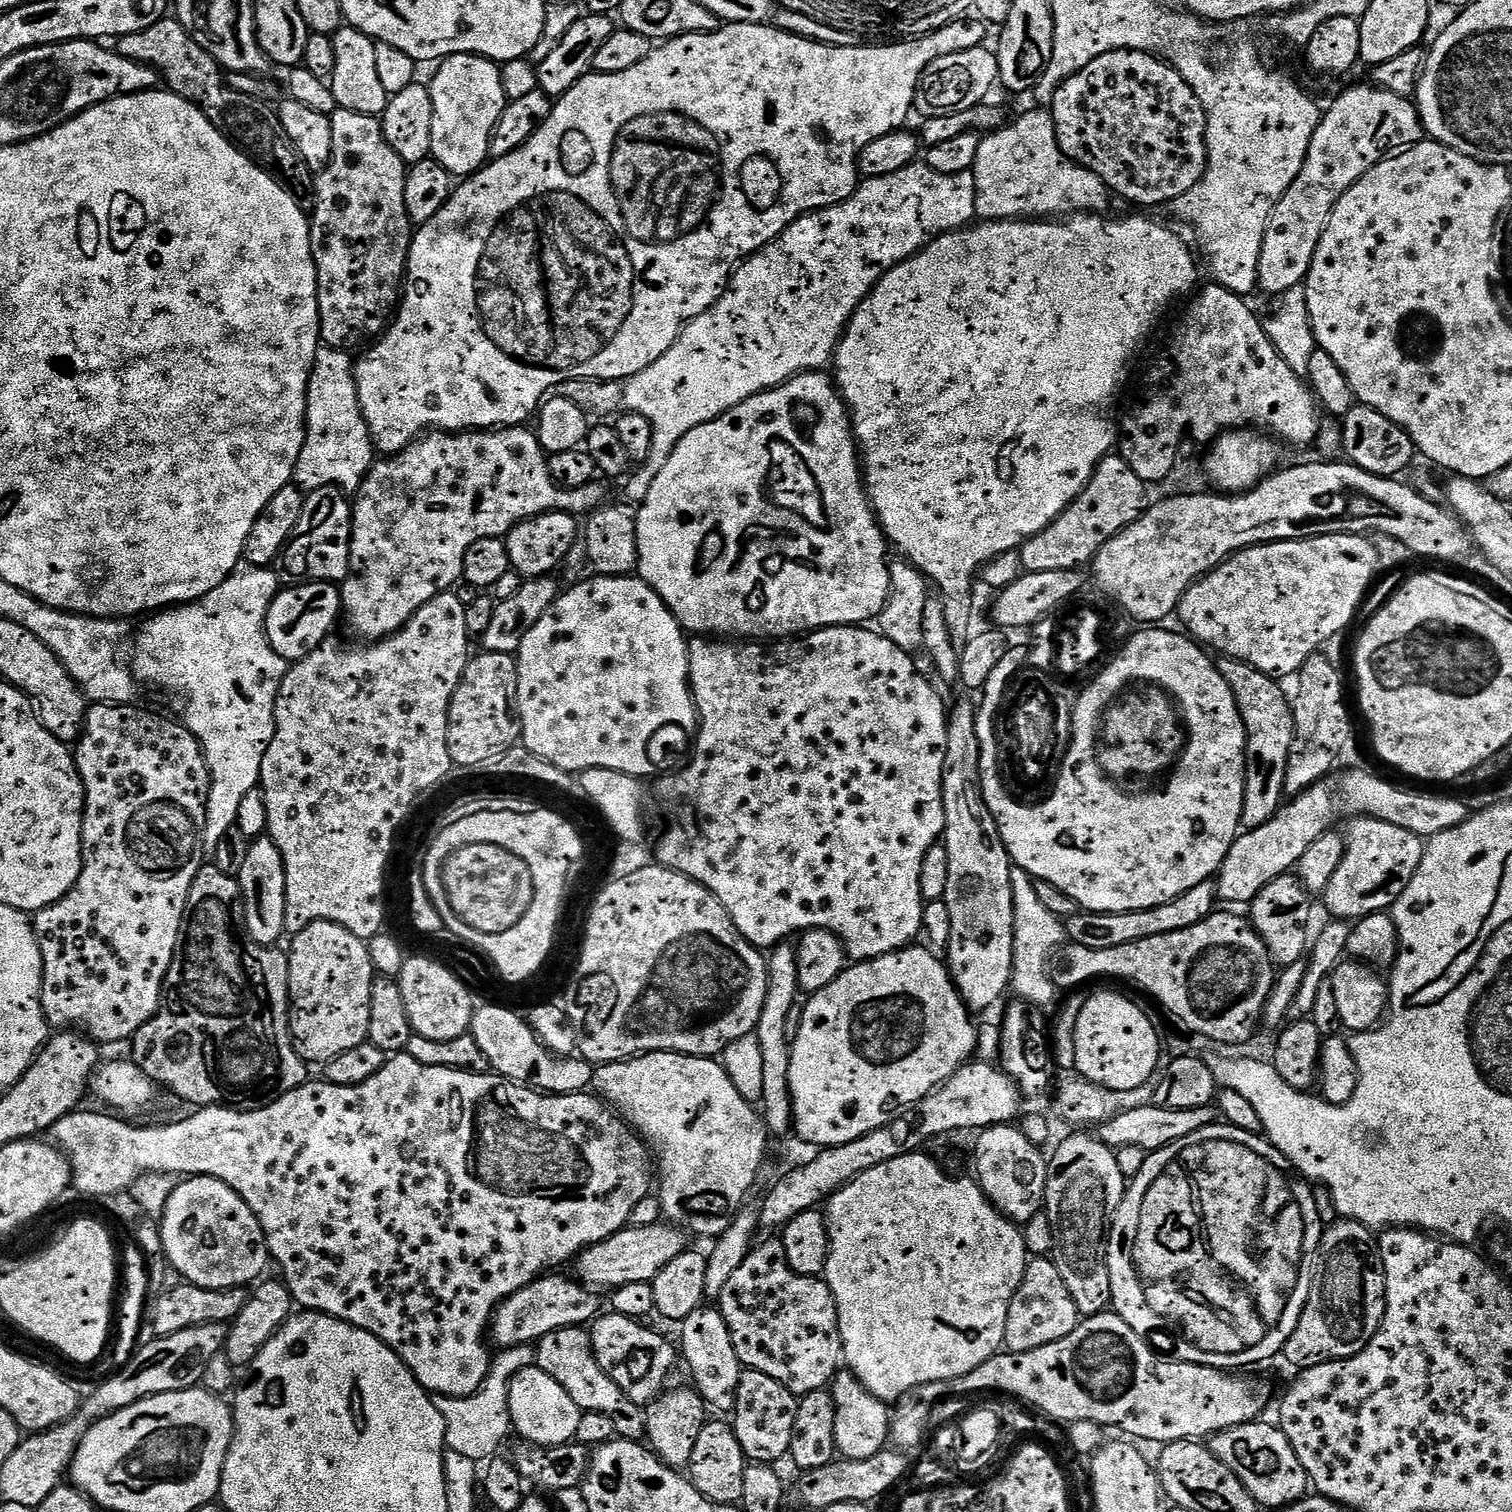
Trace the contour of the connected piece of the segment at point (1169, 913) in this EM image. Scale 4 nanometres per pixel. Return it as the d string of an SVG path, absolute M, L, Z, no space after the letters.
M1207 880L1194 886L1194 890L1186 890L1186 894L1182 894L1162 906L1154 906L1150 910L1134 910L1133 912L1077 911L1076 915L1067 917L1066 936L1071 943L1086 946L1090 950L1110 950L1110 946L1126 946L1130 942L1138 942L1142 938L1154 938L1158 934L1186 930L1211 916L1217 904L1218 893L1215 883Z

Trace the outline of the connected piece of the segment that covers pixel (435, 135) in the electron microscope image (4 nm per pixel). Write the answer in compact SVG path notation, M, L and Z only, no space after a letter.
M467 52L439 61L437 68L440 69L436 77L430 80L434 102L431 159L437 160L453 177L467 178L480 171L489 159L490 138L494 134L494 126L498 126L498 118L502 118L506 97L500 64Z

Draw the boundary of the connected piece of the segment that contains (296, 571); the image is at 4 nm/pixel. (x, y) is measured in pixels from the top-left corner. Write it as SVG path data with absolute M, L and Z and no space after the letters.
M323 488L305 495L302 518L298 518L298 526L282 553L282 565L293 576L293 581L344 581L348 576L352 541L352 510L349 497L339 488Z

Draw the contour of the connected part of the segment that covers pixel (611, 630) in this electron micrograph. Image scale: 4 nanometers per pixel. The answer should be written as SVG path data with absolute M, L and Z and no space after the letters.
M593 575L593 580L584 580L573 588L565 587L554 603L530 626L528 633L522 638L520 649L514 653L516 658L516 698L515 711L518 713L518 732L522 737L523 747L529 748L538 758L558 766L569 774L583 774L591 768L602 770L618 770L622 774L630 774L637 778L652 776L654 769L645 763L645 743L650 742L653 733L670 723L673 727L681 727L689 734L695 733L698 727L696 704L692 700L692 688L688 684L688 646L689 637L683 628L670 614L670 610L658 598L658 594L644 580L635 575L600 576Z

